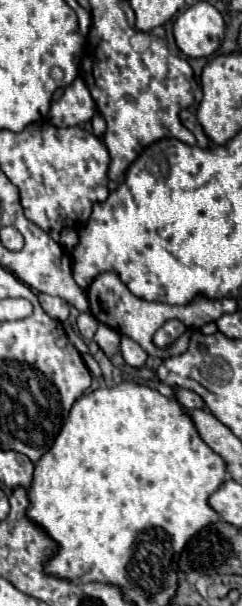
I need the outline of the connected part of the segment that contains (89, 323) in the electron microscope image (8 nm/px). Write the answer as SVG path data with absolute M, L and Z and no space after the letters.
M82 312L82 314L76 318L76 328L78 328L78 332L80 332L86 340L90 340L90 338L94 336L96 326L98 326L98 322L96 322L94 316L90 316L88 312Z

